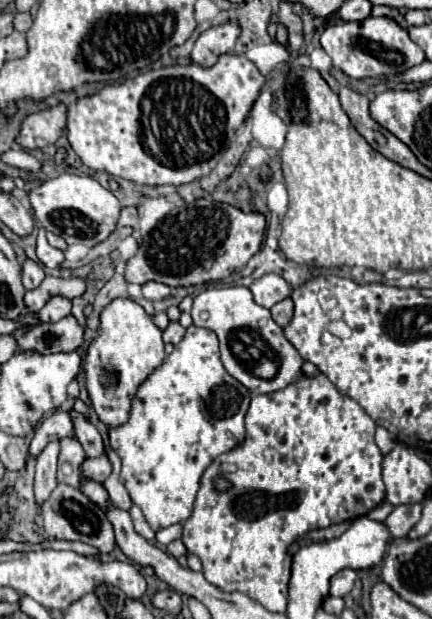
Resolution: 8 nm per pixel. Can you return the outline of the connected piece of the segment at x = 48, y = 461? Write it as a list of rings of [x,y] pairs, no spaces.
[[[54,440],[54,442],[46,444],[46,448],[36,458],[36,484],[34,484],[34,494],[36,494],[36,502],[38,504],[44,504],[48,500],[48,494],[58,484],[56,482],[58,452],[60,452],[60,442]]]

